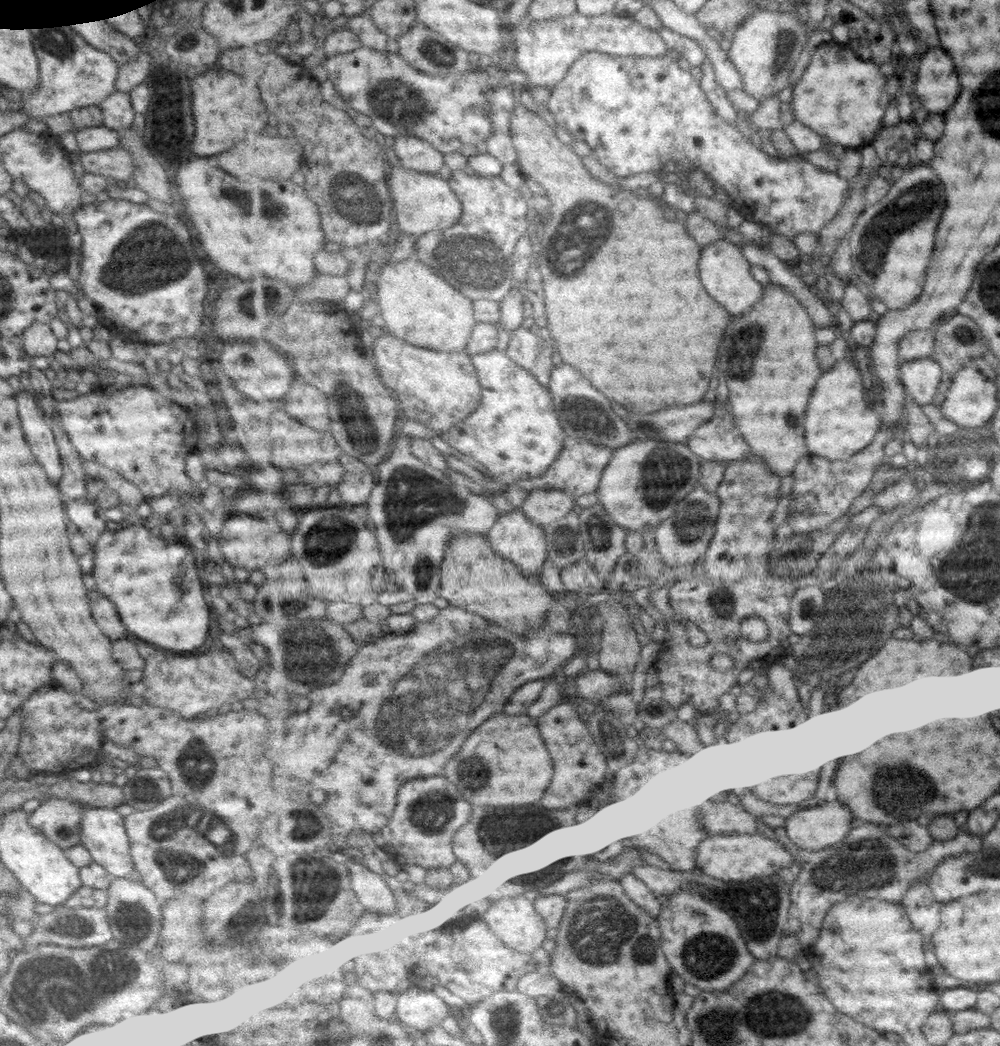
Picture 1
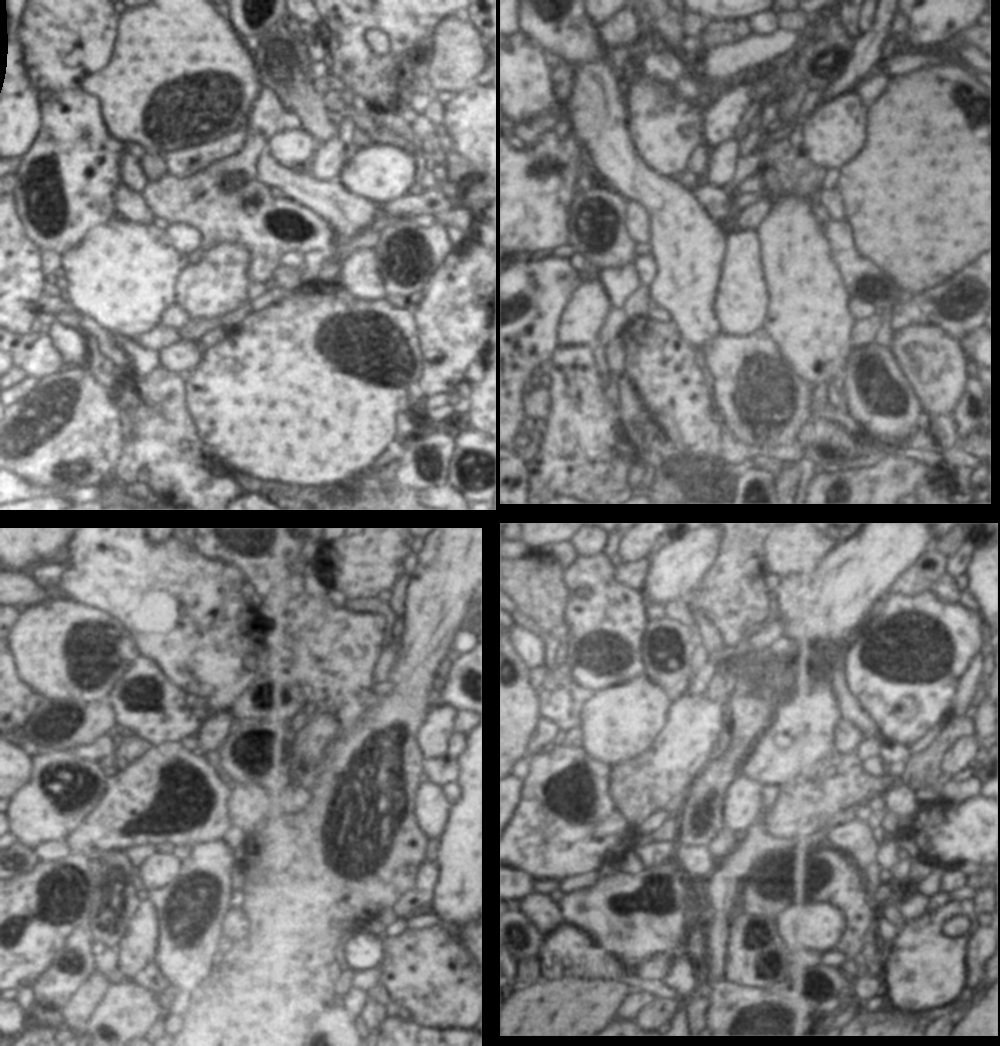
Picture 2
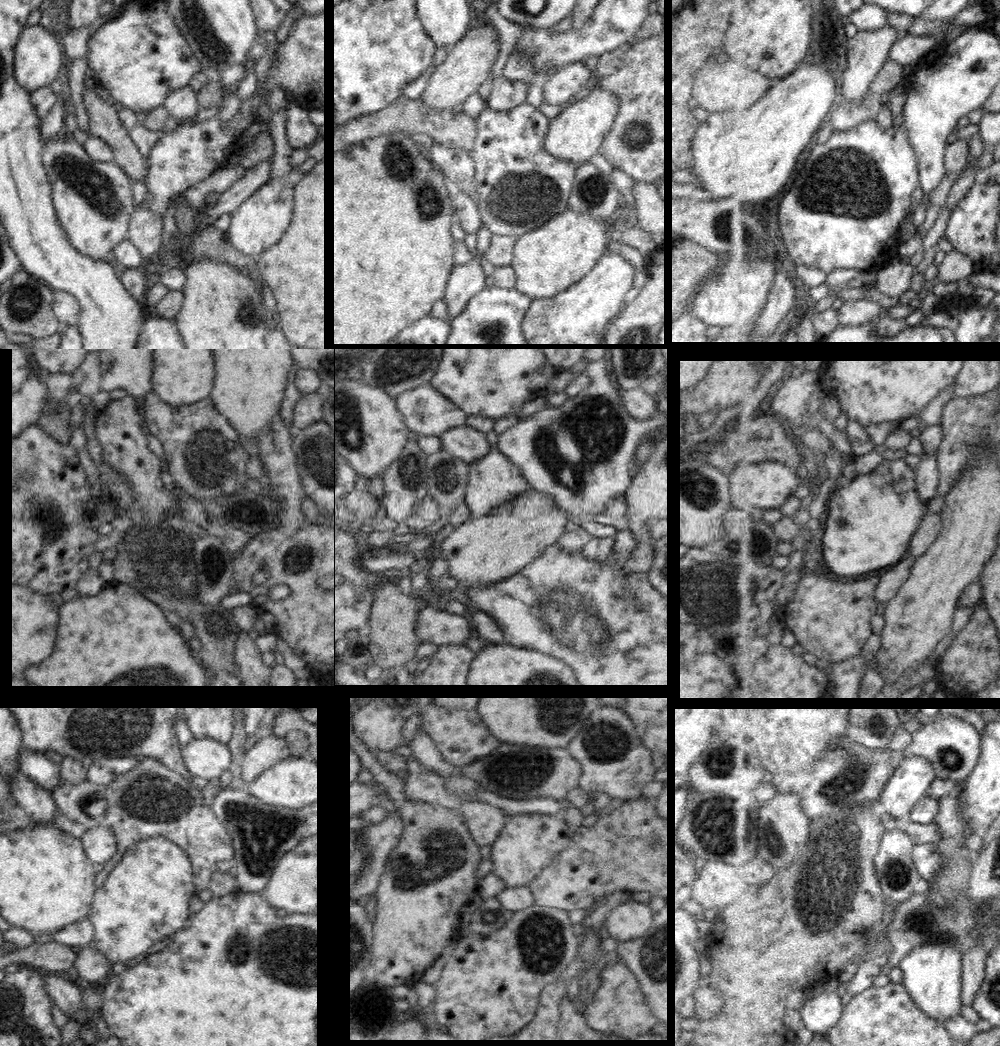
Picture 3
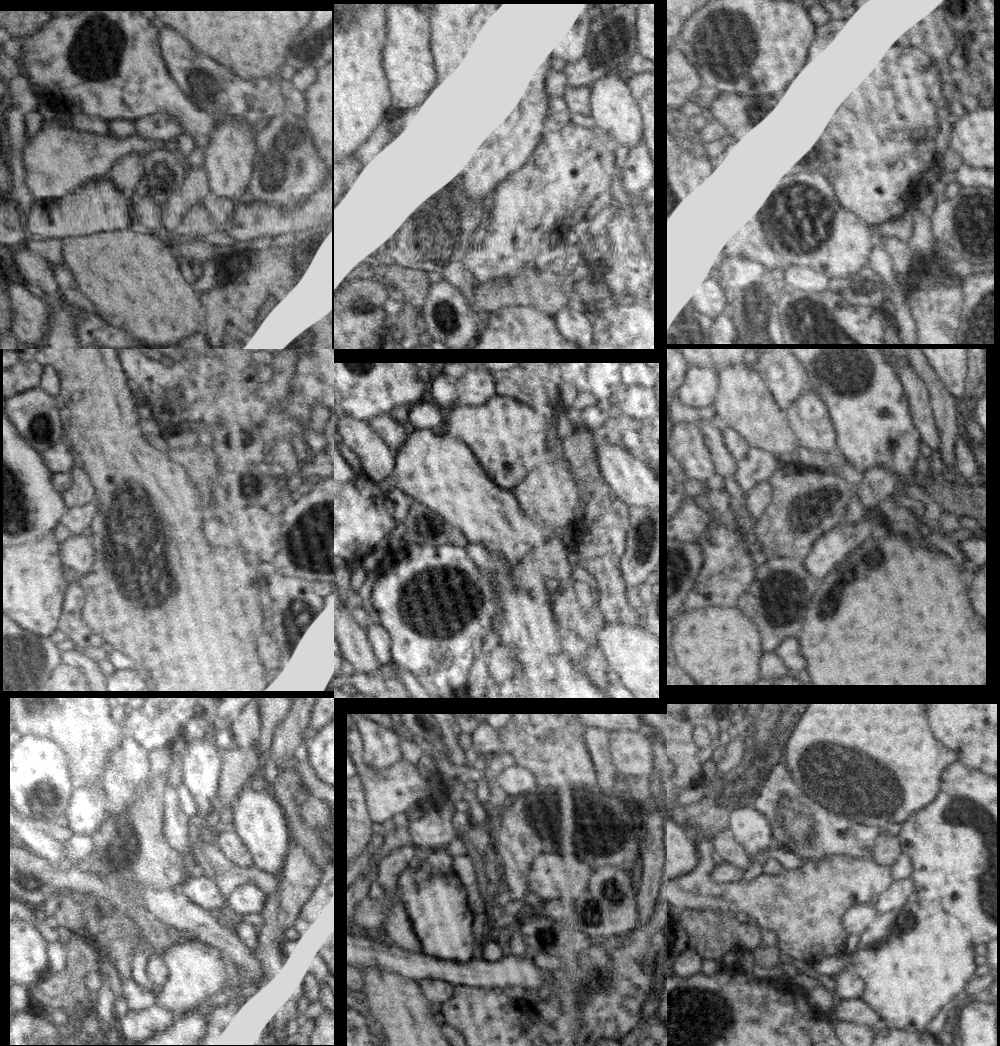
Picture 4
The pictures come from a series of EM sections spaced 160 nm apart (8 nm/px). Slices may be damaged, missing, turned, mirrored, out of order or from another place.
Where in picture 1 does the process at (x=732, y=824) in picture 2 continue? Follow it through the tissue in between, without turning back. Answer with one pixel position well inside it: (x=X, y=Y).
(x=304, y=402)

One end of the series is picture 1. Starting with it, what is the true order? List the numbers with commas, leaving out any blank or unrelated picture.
1, 3, 2, 4

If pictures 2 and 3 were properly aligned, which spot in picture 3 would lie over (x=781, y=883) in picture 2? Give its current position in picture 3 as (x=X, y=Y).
(x=727, y=442)

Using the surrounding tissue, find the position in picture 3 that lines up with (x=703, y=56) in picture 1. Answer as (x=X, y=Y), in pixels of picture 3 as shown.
(x=271, y=3)

